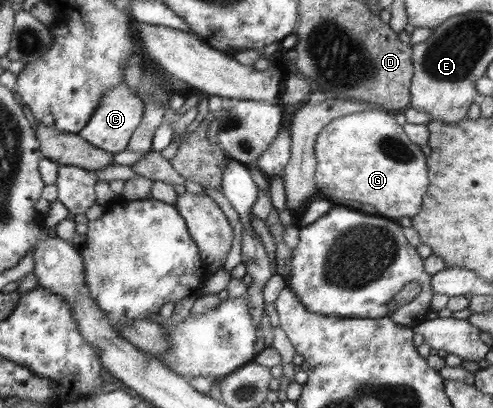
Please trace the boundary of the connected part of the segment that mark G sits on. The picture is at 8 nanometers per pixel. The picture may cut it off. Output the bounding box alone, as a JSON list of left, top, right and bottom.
[314,109,429,219]

